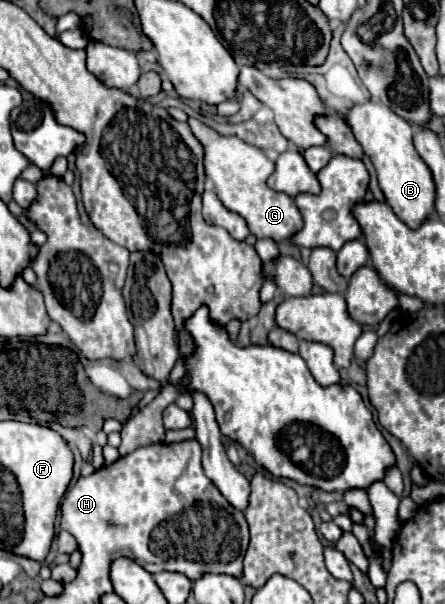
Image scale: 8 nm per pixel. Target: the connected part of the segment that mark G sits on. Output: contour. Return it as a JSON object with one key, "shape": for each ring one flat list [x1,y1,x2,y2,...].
{"shape":[[190,119,188,125,204,147,206,177,214,183,218,199,224,203,224,207,236,211,246,221,250,233,254,233,258,239,270,237,274,241,282,241,292,237,302,227,302,217,294,201,266,185,270,173,274,173,274,163,258,147,244,143,238,137,224,137,198,119]]}

